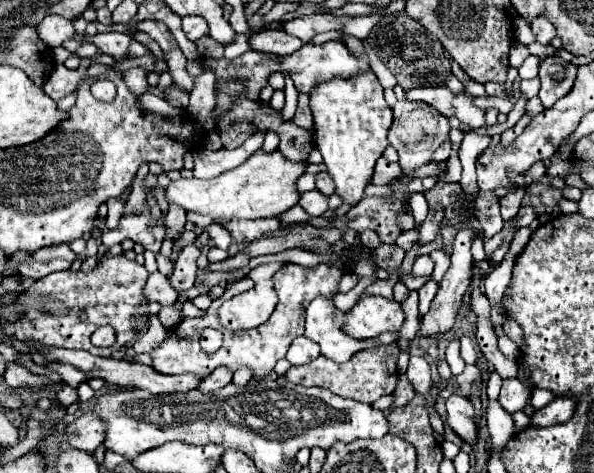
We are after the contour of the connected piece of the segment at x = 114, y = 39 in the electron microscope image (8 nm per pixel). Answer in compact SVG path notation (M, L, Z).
M111 31L111 33L97 33L97 35L91 37L91 39L85 39L81 33L75 33L75 37L81 37L81 41L91 41L91 43L95 43L95 45L101 49L101 53L111 55L115 61L125 61L125 59L129 59L129 57L127 57L129 43L131 43L129 35L113 33L113 31Z

